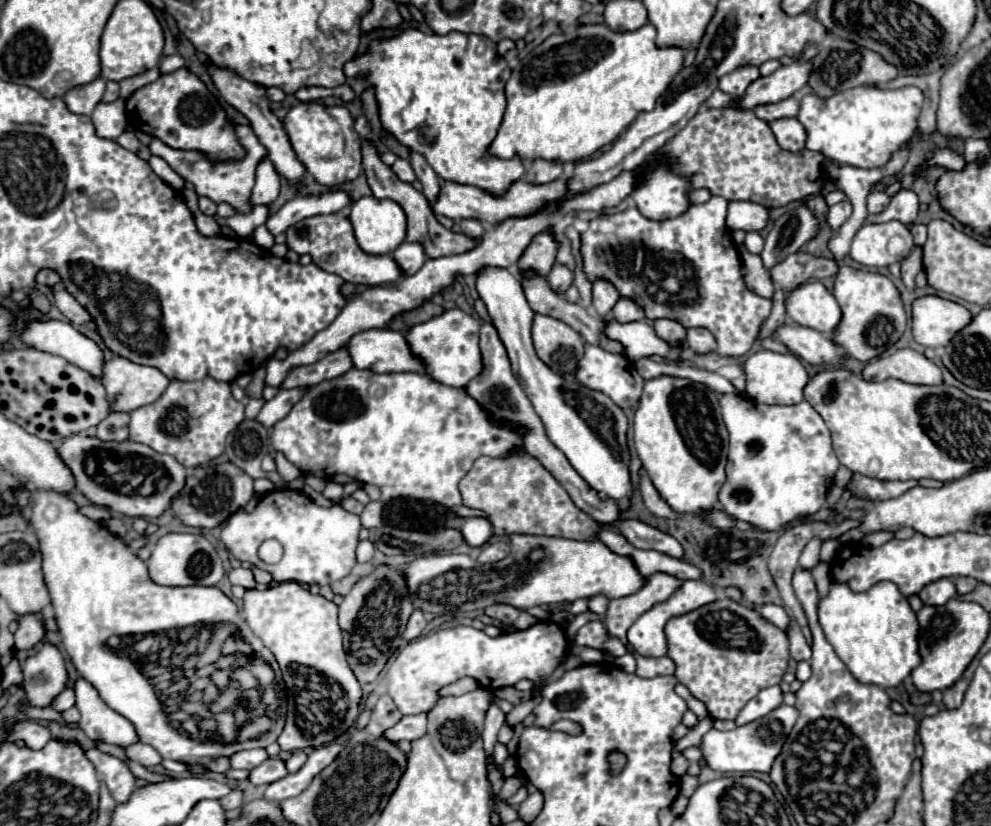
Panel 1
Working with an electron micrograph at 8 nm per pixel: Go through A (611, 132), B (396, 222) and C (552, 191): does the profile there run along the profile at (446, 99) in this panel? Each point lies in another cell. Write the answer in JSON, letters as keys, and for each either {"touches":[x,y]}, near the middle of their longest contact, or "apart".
{"A":{"touches":[500,126]},"B":"apart","C":{"touches":[481,188]}}

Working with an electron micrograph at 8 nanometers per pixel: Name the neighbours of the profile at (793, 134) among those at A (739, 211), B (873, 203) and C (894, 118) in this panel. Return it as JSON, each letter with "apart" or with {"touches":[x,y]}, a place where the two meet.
{"A":"apart","B":"apart","C":{"touches":[804,131]}}

